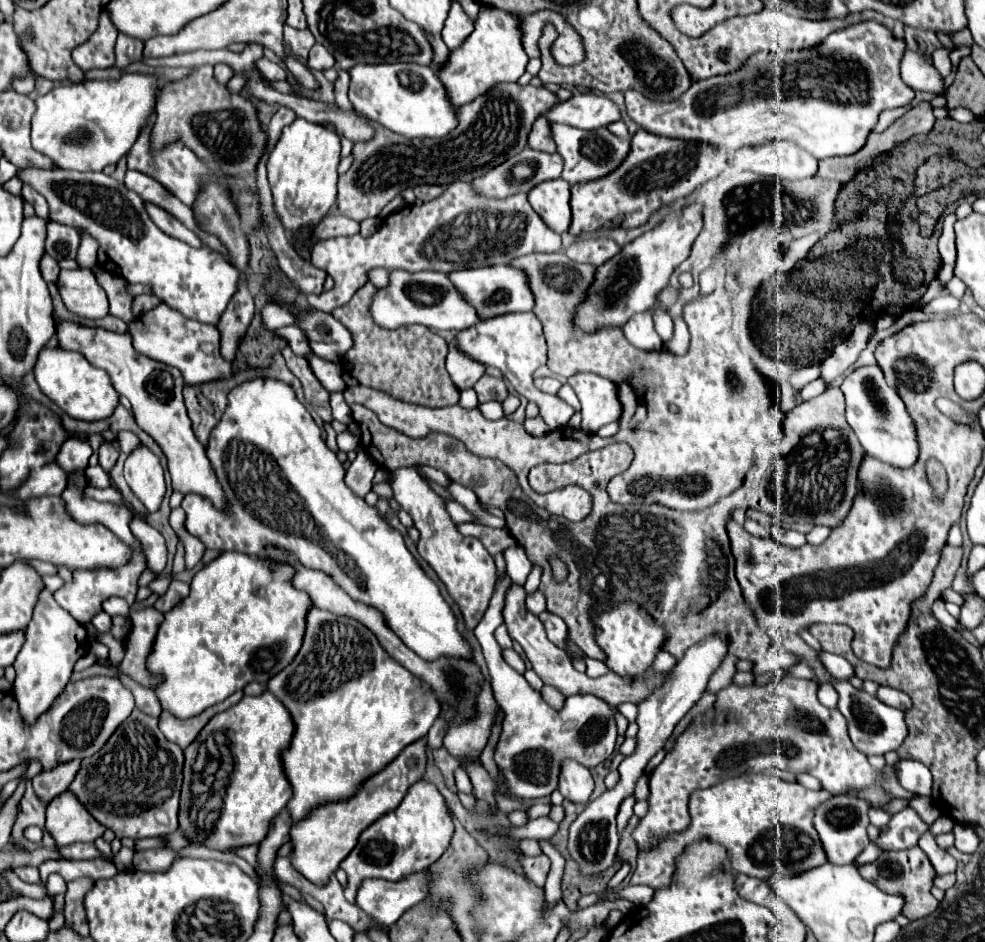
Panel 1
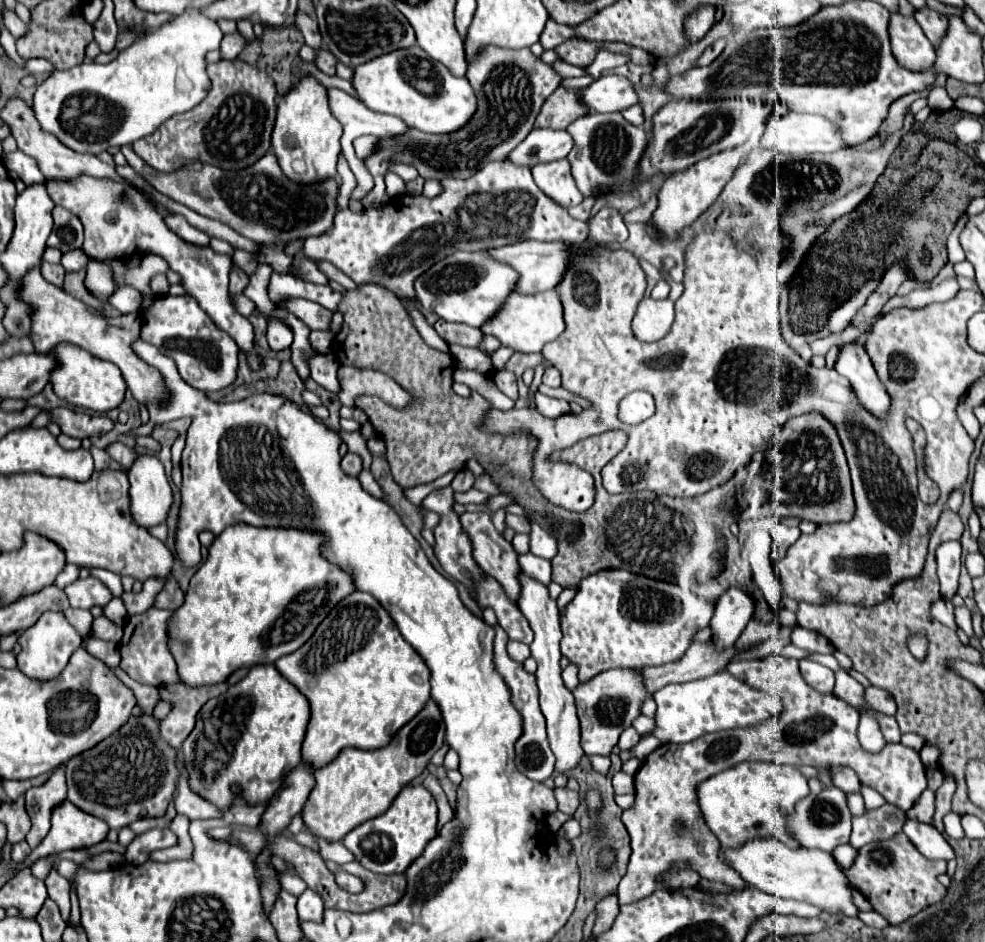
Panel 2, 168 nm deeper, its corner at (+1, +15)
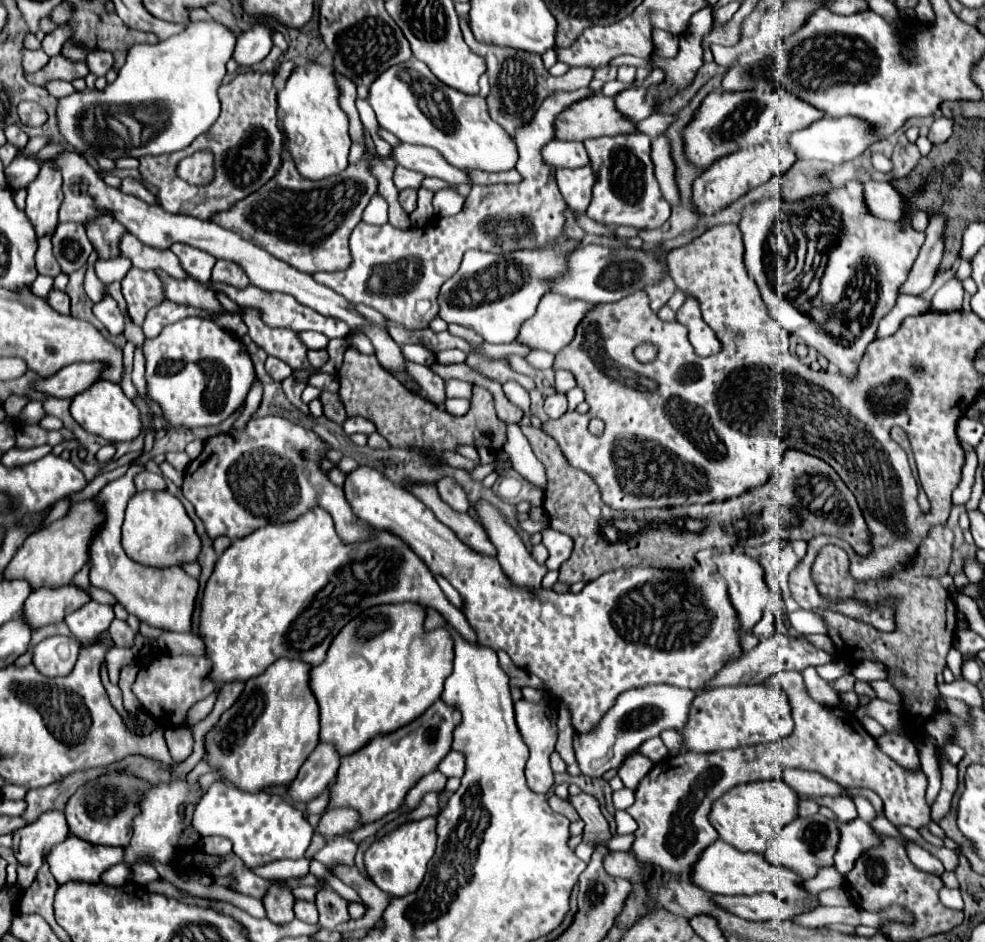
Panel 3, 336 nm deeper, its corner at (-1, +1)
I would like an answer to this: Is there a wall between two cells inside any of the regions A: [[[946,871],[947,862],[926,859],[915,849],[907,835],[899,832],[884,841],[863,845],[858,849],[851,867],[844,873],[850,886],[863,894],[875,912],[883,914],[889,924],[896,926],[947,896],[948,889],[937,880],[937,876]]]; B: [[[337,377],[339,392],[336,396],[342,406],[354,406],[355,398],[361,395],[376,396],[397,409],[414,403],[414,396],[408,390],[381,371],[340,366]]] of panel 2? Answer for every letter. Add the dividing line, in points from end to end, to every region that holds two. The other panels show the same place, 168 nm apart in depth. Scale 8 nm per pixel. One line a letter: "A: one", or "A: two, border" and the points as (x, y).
A: one
B: one

